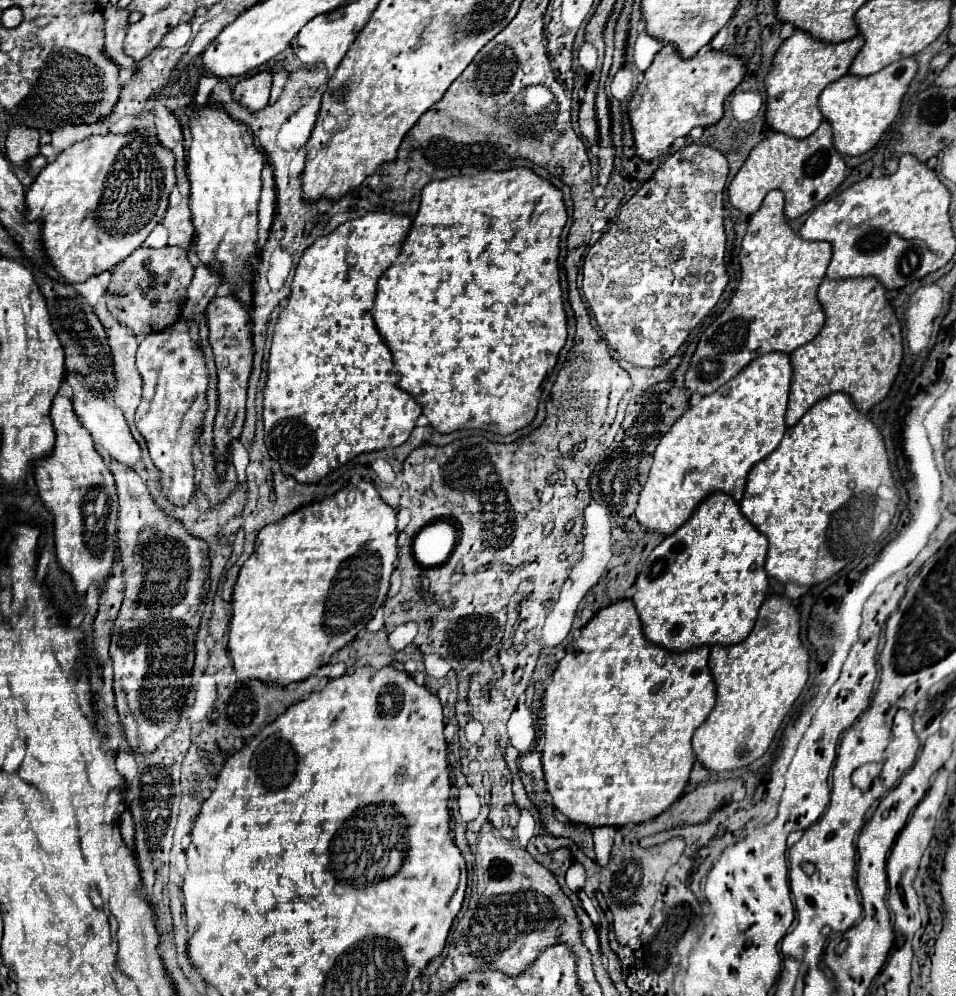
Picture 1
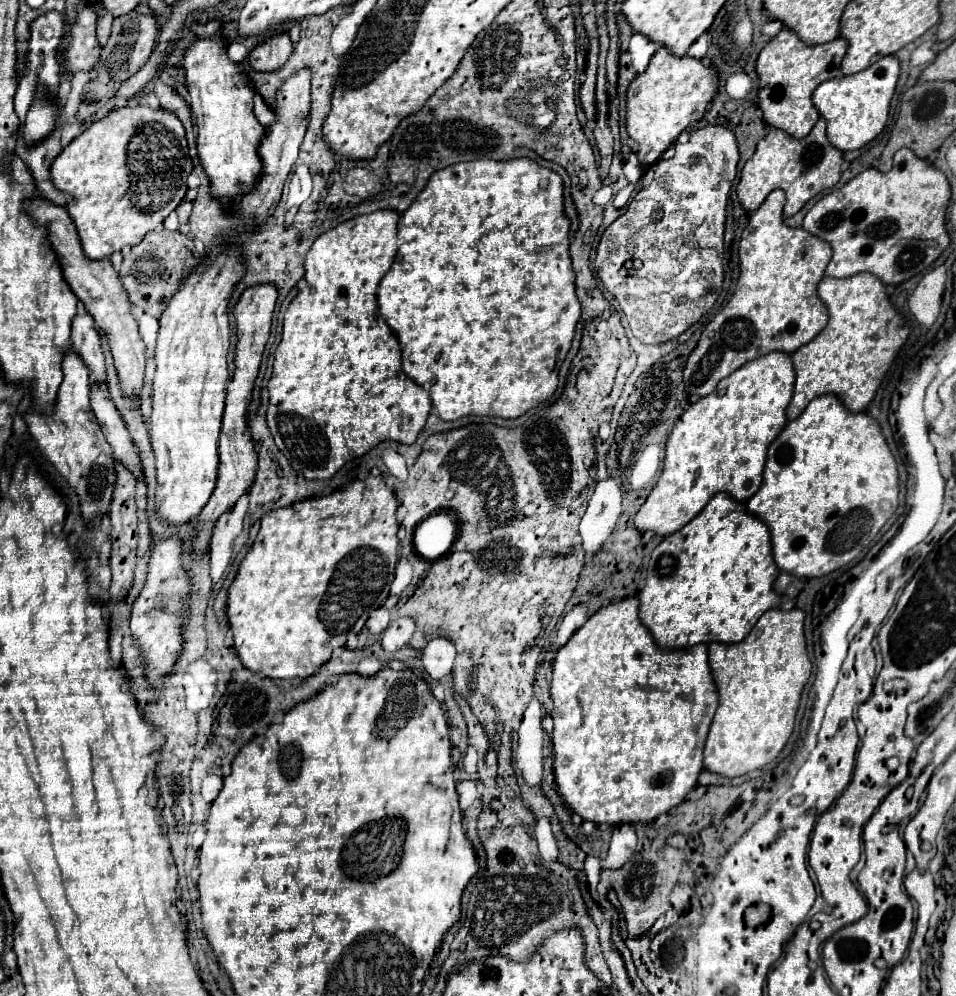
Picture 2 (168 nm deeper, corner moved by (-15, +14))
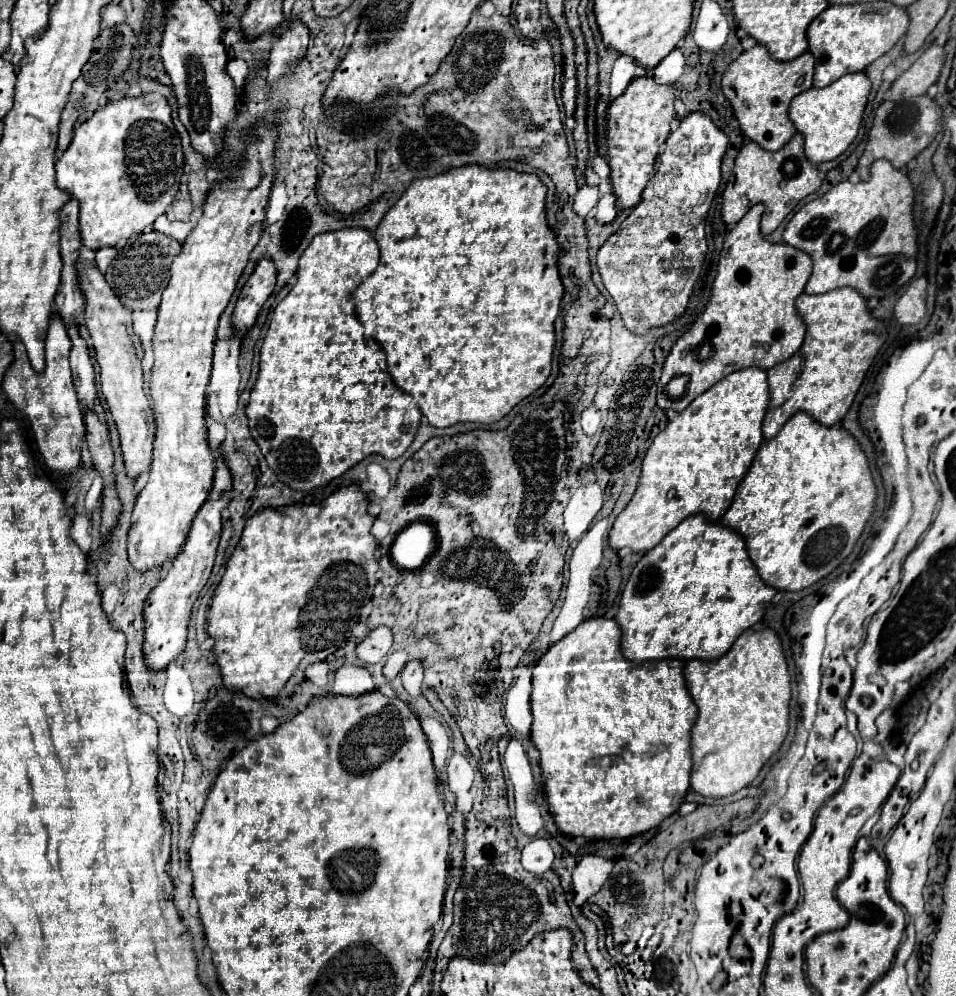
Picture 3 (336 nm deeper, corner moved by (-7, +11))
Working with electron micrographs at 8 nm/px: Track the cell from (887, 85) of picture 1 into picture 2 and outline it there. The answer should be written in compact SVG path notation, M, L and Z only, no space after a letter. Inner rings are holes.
M888 55L856 75L830 79L814 91L812 101L828 123L828 139L834 147L838 147L840 151L860 149L884 131L898 77L900 77L900 59L896 55Z

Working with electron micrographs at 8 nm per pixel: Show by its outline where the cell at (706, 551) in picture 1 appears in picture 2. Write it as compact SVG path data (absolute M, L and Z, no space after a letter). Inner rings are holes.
M721 492L696 515L684 529L668 535L654 551L648 563L646 585L640 591L640 619L650 629L656 643L664 649L684 649L696 643L738 643L756 621L772 607L780 605L780 595L774 591L778 567L772 555L772 539L768 525L748 513L744 501L732 501Z

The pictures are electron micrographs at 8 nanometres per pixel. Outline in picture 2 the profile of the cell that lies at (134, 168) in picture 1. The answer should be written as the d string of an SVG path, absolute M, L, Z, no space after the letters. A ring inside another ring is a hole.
M126 105L92 123L56 157L52 163L52 183L56 189L72 197L66 211L78 229L84 255L98 261L122 251L122 247L138 245L146 233L154 231L180 205L186 195L186 179L190 171L192 161L188 157L188 143L180 119L166 109Z

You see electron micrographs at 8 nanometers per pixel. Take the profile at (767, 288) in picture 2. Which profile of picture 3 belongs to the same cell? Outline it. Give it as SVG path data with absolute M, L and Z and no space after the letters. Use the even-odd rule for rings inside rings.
M762 204L752 206L728 232L712 284L712 296L690 330L672 344L662 366L656 394L658 408L682 412L696 396L724 376L750 366L770 370L802 346L806 328L794 308L794 300L804 292L812 274L812 260L792 246L764 240L760 234L762 212ZM676 376L686 376L688 382L680 396L670 396L668 382Z

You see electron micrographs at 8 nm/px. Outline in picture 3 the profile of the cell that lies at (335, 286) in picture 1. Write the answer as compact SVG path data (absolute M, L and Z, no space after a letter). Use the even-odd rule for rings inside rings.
M344 228L344 230L336 230L336 232L322 232L312 240L312 244L300 256L298 282L288 292L288 296L274 308L268 332L266 332L262 348L260 348L258 380L256 380L256 384L254 384L252 392L250 392L250 402L246 404L246 416L248 416L250 436L260 446L260 452L264 454L268 466L278 476L278 480L284 482L286 486L290 486L292 490L306 492L306 490L314 490L314 488L324 488L330 480L342 476L348 468L356 466L362 458L366 458L370 454L380 454L384 458L398 458L412 444L412 440L416 436L416 430L420 426L422 412L420 412L416 400L408 392L396 388L396 384L392 382L392 378L388 374L388 368L386 368L384 350L372 338L364 336L364 326L360 324L360 320L354 314L354 302L350 302L354 298L356 288L362 284L362 280L366 280L376 270L378 256L380 254L378 254L378 248L376 248L376 240L372 238L372 234L368 234L362 228Z

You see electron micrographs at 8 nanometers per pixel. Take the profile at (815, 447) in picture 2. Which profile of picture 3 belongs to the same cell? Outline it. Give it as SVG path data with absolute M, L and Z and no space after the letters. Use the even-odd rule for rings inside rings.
M798 412L772 440L760 446L744 480L740 480L740 488L728 512L720 518L720 524L736 530L744 538L748 556L754 560L760 578L768 586L798 592L816 584L844 562L860 538L874 510L874 502L876 486L868 470L868 460L852 434L842 426L826 428L812 416L808 418L806 412Z

